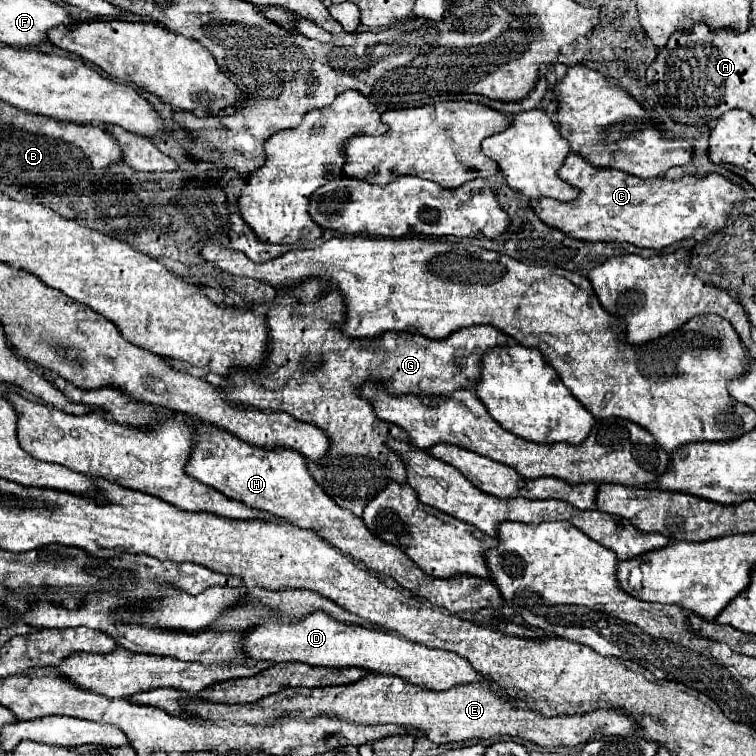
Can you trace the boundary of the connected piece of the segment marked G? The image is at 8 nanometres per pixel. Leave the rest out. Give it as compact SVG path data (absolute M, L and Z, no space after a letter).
M304 281L300 289L288 289L284 291L276 303L268 311L268 327L272 327L270 333L270 361L268 369L264 373L252 373L252 377L244 377L244 373L236 373L236 377L230 377L232 385L224 387L226 397L240 405L250 405L258 409L272 409L272 411L286 411L298 421L314 423L320 429L324 429L332 439L332 449L328 451L328 457L324 461L312 463L308 461L308 469L316 483L330 495L334 501L350 509L354 515L362 515L364 505L372 501L390 481L396 481L400 485L406 483L406 467L394 449L386 445L388 439L400 439L404 443L410 443L410 437L404 429L398 429L394 423L382 421L376 417L372 403L362 397L360 389L364 383L380 383L388 393L396 395L450 395L458 389L472 389L476 385L476 379L480 377L482 357L488 349L506 345L508 337L490 327L490 325L472 325L464 327L456 333L452 333L446 339L428 339L424 335L412 335L412 333L384 333L374 339L352 339L346 337L336 325L344 319L344 303L340 293L332 289L332 285L324 285L324 281Z

